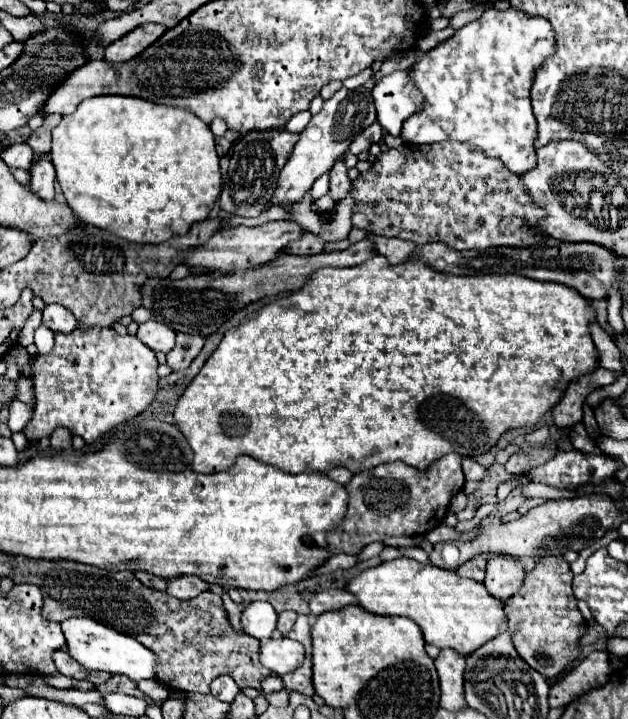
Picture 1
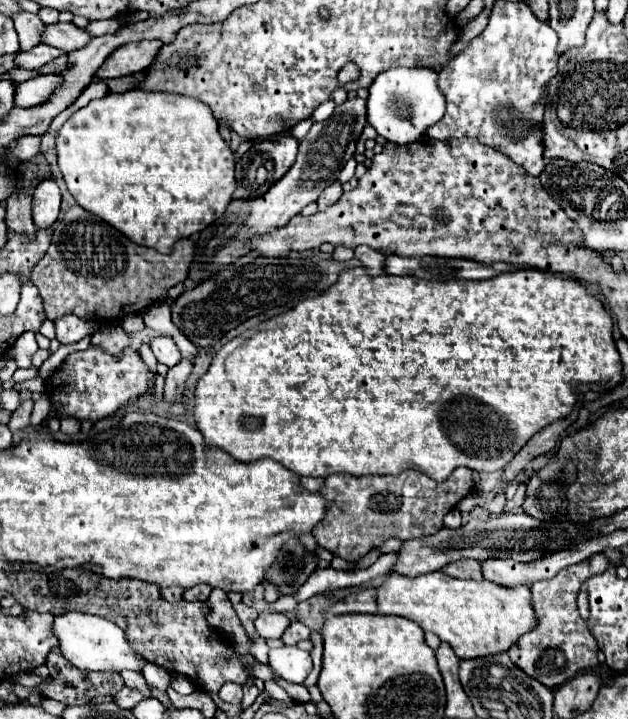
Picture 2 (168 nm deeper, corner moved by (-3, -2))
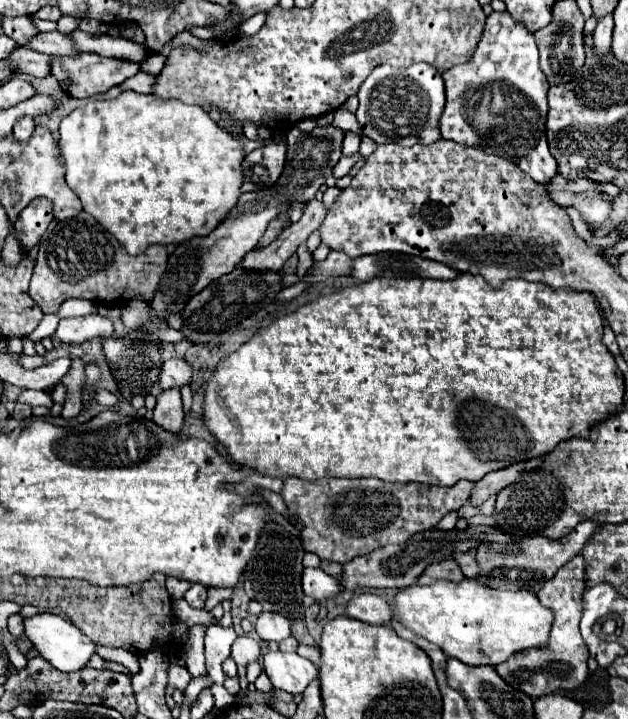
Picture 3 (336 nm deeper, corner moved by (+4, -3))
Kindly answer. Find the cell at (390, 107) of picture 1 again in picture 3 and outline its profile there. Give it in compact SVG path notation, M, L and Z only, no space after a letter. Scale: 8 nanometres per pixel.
M428 63L408 67L376 67L358 91L360 107L356 119L366 137L382 143L398 143L412 147L416 143L436 143L442 139L440 117L444 111L444 81L442 75Z

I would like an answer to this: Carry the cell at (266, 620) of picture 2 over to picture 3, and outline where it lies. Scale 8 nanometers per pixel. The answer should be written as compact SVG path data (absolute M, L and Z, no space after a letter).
M262 613L256 619L256 633L264 641L284 641L290 637L290 621L278 613Z

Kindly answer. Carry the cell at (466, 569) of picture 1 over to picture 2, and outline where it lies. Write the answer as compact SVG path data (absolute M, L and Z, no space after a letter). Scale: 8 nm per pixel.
M457 560L443 566L443 572L453 578L469 578L469 580L483 580L481 562L479 560Z

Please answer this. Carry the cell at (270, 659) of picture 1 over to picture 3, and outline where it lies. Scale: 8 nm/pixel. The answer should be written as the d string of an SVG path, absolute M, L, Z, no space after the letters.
M270 651L264 657L264 671L276 689L298 695L318 677L318 669L298 653Z

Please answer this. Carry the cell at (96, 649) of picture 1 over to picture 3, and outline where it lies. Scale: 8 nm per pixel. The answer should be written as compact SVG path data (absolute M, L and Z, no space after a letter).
M50 613L26 617L24 619L24 633L28 635L28 641L40 653L40 657L44 657L52 667L56 667L62 673L72 673L72 671L82 669L88 663L88 659L96 647L74 623L70 623L58 615L50 615Z

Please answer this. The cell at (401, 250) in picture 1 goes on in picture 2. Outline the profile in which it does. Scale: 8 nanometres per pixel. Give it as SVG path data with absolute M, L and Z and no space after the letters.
M357 246L355 248L355 258L361 260L361 264L369 270L371 276L381 276L385 274L385 260L387 254L383 250L373 250L369 246Z

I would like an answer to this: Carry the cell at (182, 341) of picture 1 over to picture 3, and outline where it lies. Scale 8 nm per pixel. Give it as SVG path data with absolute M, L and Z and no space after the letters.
M162 391L158 395L158 403L154 407L152 421L160 425L162 429L180 435L182 423L184 423L184 411L182 411L182 399L180 391Z

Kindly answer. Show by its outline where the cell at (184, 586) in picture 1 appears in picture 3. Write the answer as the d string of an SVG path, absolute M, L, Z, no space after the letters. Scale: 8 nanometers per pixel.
M200 583L192 585L192 587L184 593L184 599L188 601L188 605L190 605L190 607L202 609L202 607L204 607L204 603L206 603L206 587L204 587L204 585L200 585Z

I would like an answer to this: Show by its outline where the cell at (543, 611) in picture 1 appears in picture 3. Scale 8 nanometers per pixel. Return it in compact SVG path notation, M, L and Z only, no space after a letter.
M576 555L572 561L568 561L550 581L544 583L544 587L538 591L538 599L554 611L554 625L550 631L550 641L544 649L532 649L532 651L520 651L512 655L512 659L496 665L496 673L516 691L526 693L532 699L538 699L542 695L550 695L556 691L570 691L574 687L580 687L588 677L588 647L580 635L578 623L582 617L582 595L584 595L584 559Z

